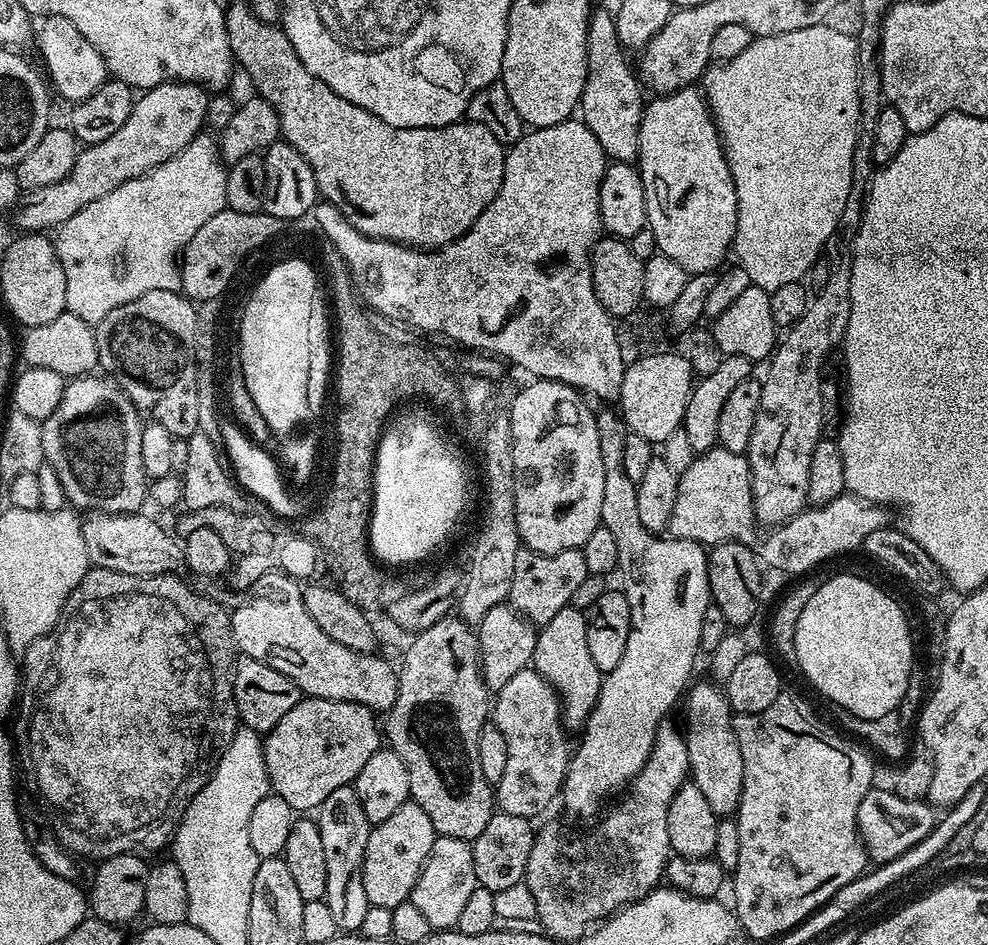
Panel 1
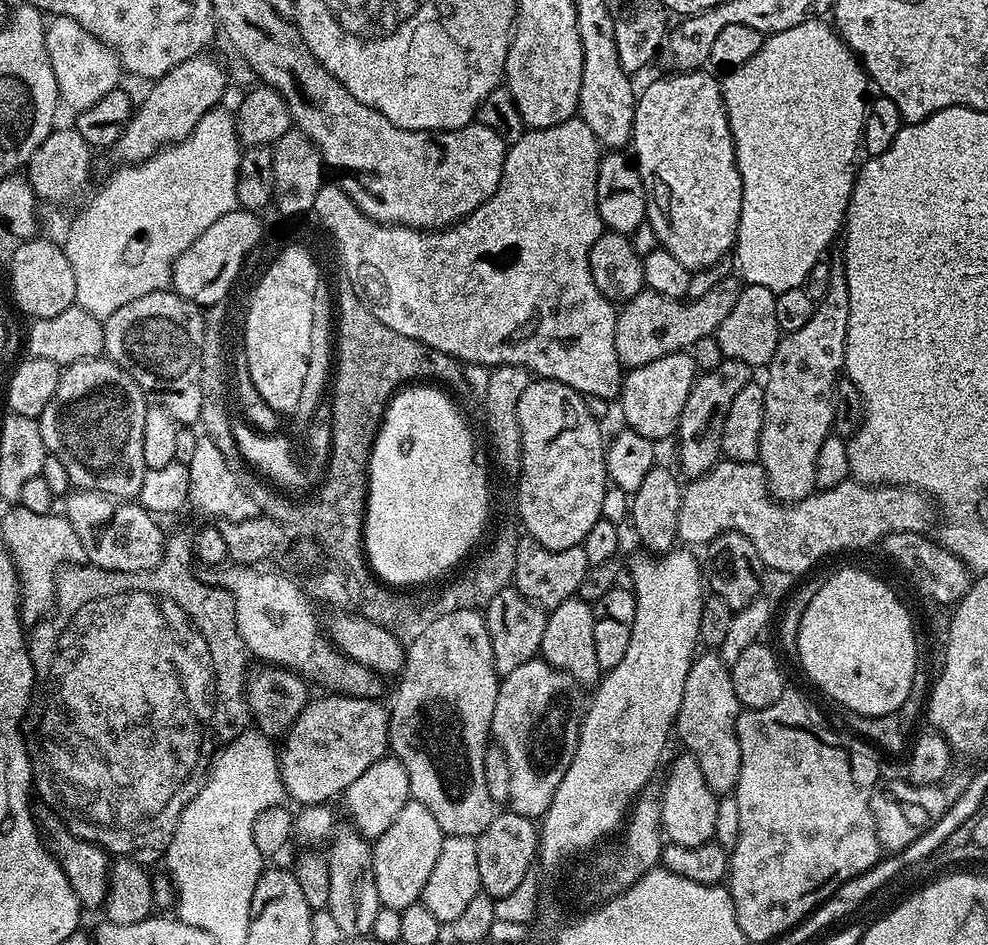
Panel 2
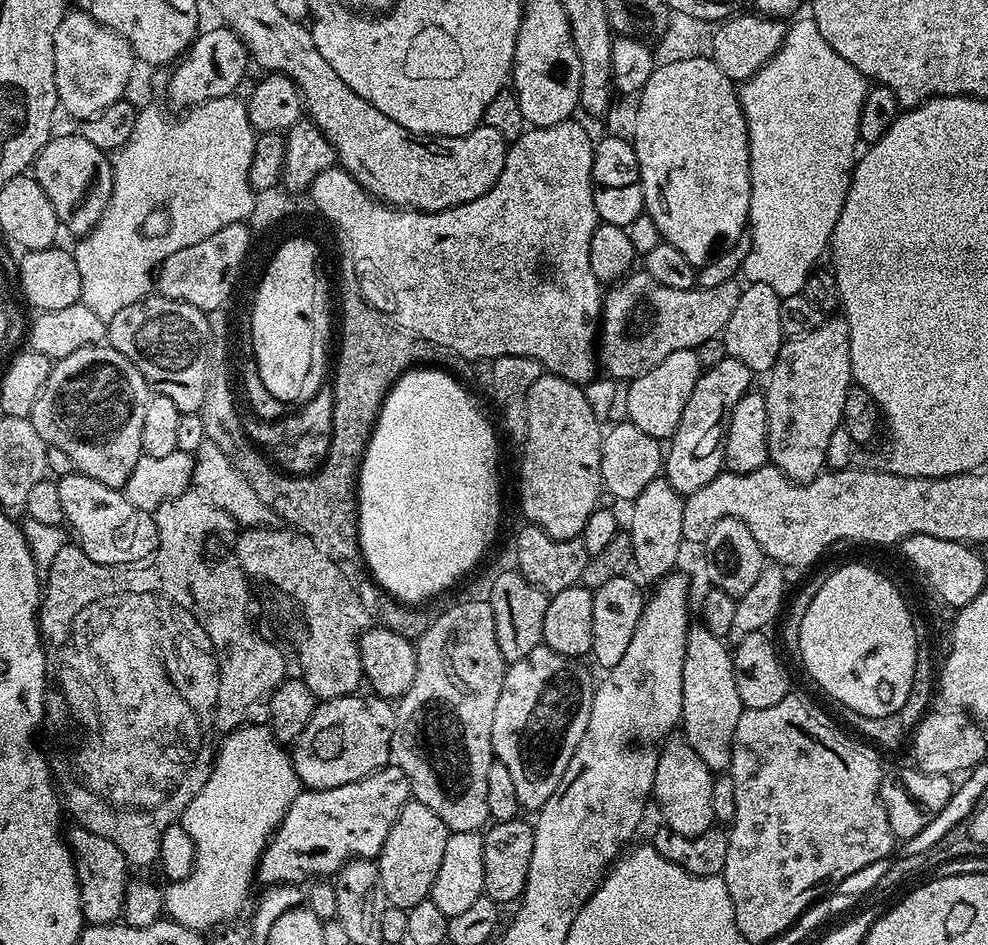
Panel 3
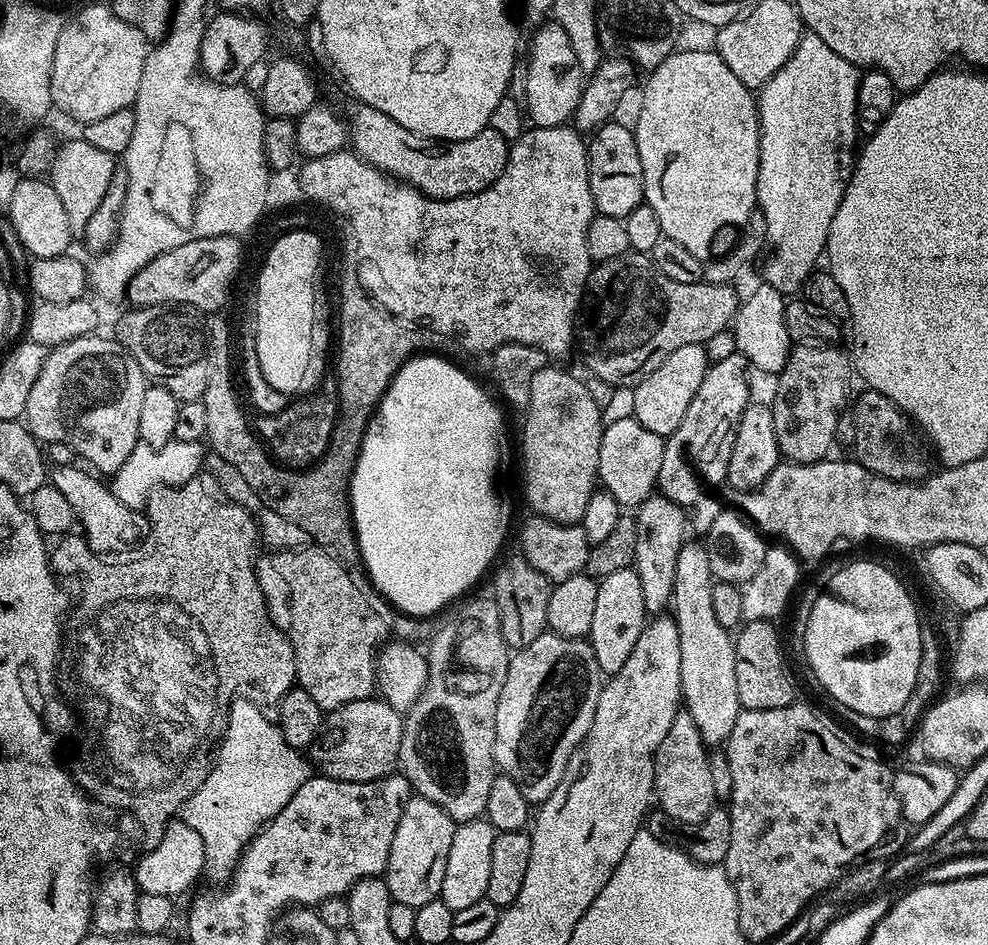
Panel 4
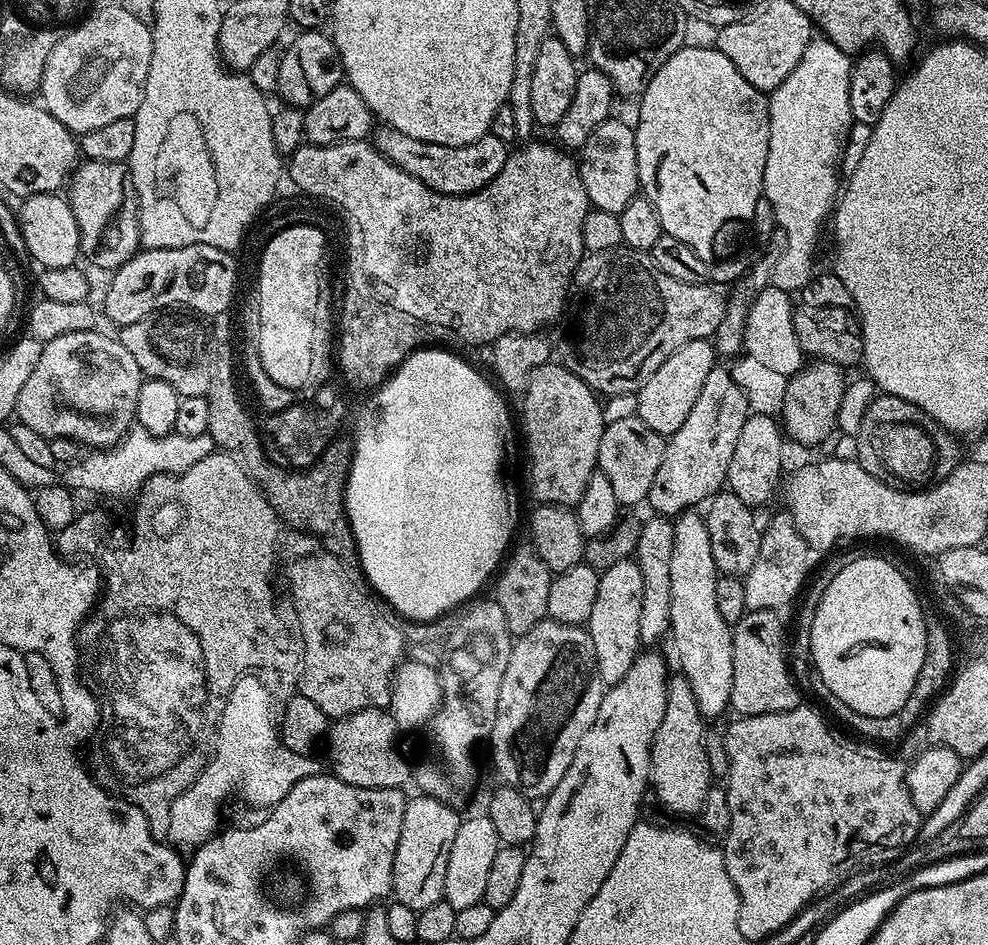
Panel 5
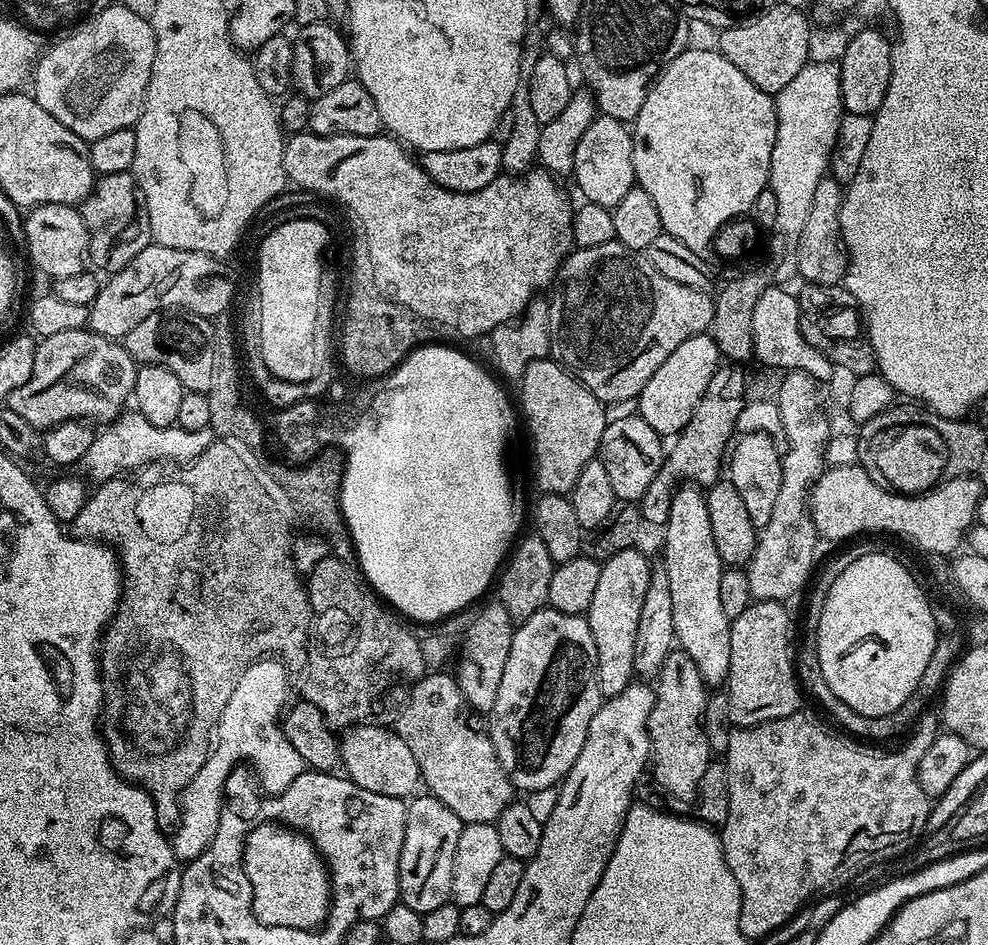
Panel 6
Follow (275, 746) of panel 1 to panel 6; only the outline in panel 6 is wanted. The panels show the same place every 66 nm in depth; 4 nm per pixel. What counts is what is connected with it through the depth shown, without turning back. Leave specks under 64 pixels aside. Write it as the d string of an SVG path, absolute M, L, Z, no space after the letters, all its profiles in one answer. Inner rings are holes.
M380 722L358 724L339 737L343 775L362 786L362 790L370 790L374 794L411 797L417 791L415 788L422 784L418 762L410 751L410 746L402 742L399 734L391 727L383 728L382 725Z

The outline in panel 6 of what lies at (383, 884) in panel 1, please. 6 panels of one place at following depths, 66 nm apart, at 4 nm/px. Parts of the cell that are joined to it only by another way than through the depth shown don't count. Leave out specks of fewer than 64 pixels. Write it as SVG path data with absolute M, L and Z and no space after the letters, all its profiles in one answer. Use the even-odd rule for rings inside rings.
M417 795L411 801L413 804L407 805L406 834L402 838L402 854L398 858L399 903L410 906L410 910L418 910L421 914L449 903L454 878L454 850L458 850L458 834L462 827L458 814L454 814L454 810L450 810L450 806L442 803L437 796L423 795Z

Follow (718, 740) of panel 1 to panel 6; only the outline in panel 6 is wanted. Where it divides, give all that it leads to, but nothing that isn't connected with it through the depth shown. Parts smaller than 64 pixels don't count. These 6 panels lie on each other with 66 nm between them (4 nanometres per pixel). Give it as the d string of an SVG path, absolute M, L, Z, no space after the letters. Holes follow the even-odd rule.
M680 486L673 491L670 518L662 526L664 532L663 567L668 569L670 598L674 602L674 630L679 651L690 654L702 674L705 684L723 685L730 670L730 621L722 614L722 601L718 599L718 582L722 582L725 565L721 563L718 546L714 546L714 533L710 531L710 510L705 493L696 486Z

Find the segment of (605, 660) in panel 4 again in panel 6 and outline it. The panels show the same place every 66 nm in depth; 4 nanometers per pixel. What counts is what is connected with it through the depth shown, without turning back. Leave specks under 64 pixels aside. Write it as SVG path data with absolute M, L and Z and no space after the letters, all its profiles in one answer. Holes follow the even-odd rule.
M639 547L627 548L601 563L598 587L586 613L598 649L598 686L604 698L622 694L634 680L634 638L638 635L638 618L654 567L653 561L648 561L640 551Z

